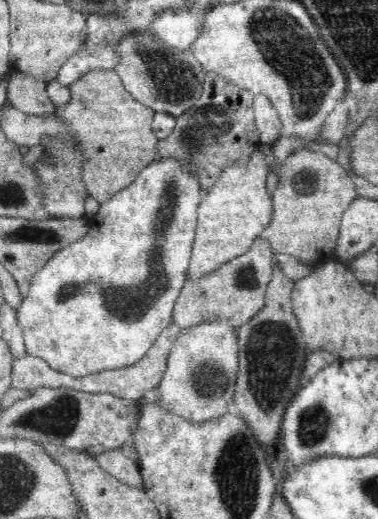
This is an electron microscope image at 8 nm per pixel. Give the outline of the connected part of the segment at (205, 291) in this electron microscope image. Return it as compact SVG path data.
M258 237L245 254L221 264L211 274L199 280L186 278L181 294L173 306L171 322L177 324L181 330L205 321L227 319L231 321L237 334L237 329L259 313L265 304L266 290L274 267L274 253L269 241Z

